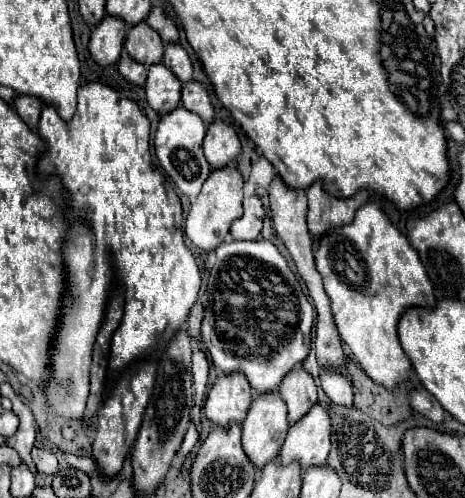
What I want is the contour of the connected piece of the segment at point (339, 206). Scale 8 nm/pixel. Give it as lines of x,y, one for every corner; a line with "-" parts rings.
315,181
309,187
307,197
309,197
309,211
307,211
309,233
313,237
319,237
329,227
339,227
339,225
351,223
355,211
369,199
369,191
361,189
361,191
357,191
357,195
353,195
349,199
337,199
325,191
321,181

